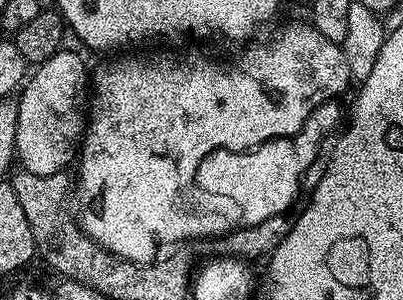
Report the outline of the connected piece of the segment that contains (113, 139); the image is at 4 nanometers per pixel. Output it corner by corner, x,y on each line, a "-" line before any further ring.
306,21
303,22
289,23
284,30
277,31
268,42
253,43
240,58
235,58
232,62
214,62
203,54
187,54
184,58
155,58
152,62
111,62
108,66
99,66
96,70
94,68
89,78
89,86
93,91
89,98
89,121
86,123
86,133
83,135
81,149
77,154
80,178
80,182
79,178
77,182
77,194
79,190
79,202
83,205
83,211
78,211
77,221
94,242
101,244
117,257
130,262
153,262
160,257
159,246
187,242
190,238
215,240
215,230
211,230
207,222
195,222
195,212
179,214
178,208
175,207
179,193
187,185
190,187
194,183
198,165
207,154
215,149
252,150
265,141
297,134
315,106
328,100
338,99
340,97
338,94
346,88
347,82
352,81
342,45
333,40
325,40
325,36
321,36
321,32
317,32
314,26

